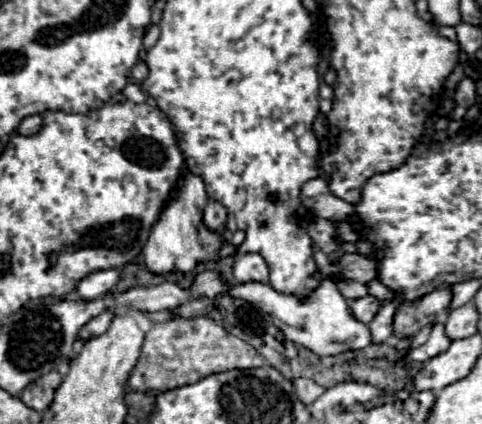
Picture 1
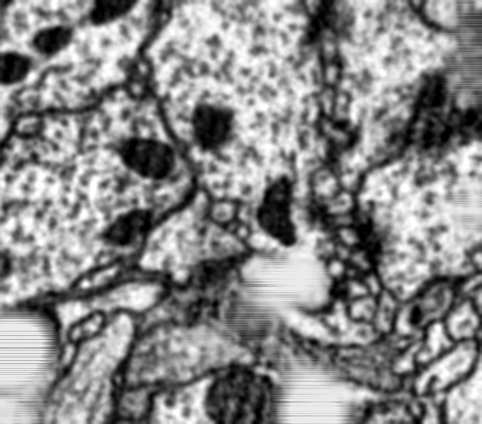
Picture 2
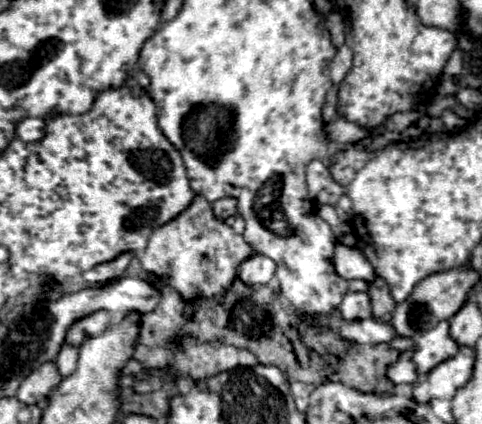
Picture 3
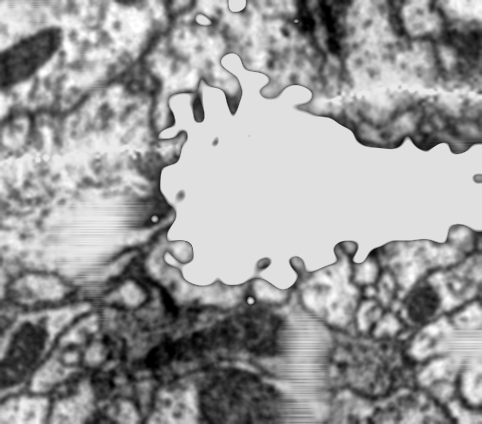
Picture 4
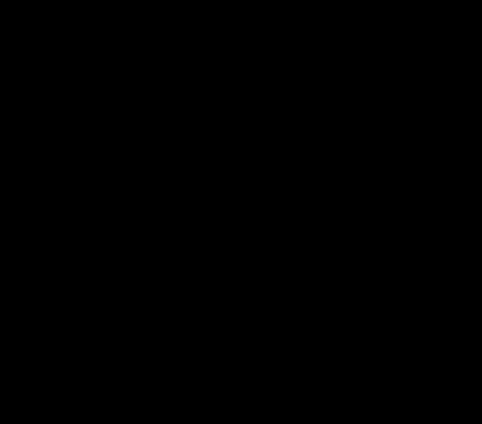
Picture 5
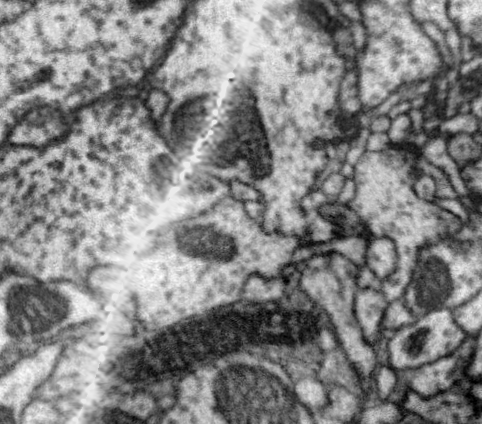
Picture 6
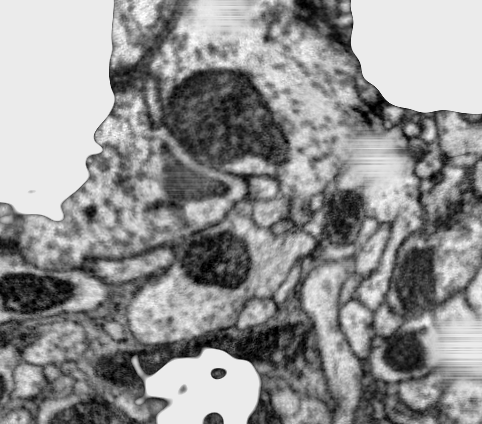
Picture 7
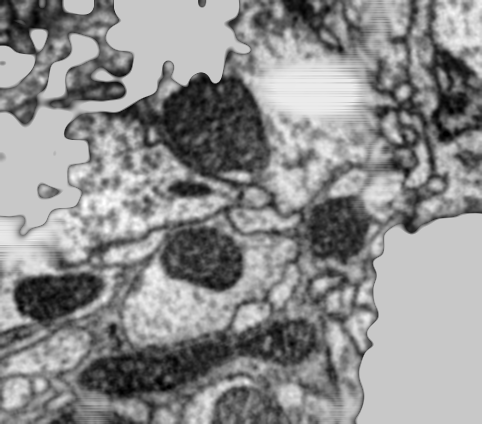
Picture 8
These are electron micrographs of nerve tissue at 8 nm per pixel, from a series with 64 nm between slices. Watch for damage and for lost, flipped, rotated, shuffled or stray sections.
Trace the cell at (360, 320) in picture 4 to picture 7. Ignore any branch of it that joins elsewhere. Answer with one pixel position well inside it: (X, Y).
(357, 321)

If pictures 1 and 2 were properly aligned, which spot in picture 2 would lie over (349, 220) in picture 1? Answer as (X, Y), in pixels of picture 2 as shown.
(353, 217)

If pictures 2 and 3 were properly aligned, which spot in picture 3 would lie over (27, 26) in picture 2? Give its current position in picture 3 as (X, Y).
(25, 33)

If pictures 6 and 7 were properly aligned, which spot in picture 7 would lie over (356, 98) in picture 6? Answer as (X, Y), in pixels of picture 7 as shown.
(372, 99)

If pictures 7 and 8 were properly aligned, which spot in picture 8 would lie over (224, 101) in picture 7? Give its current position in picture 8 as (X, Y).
(218, 112)

